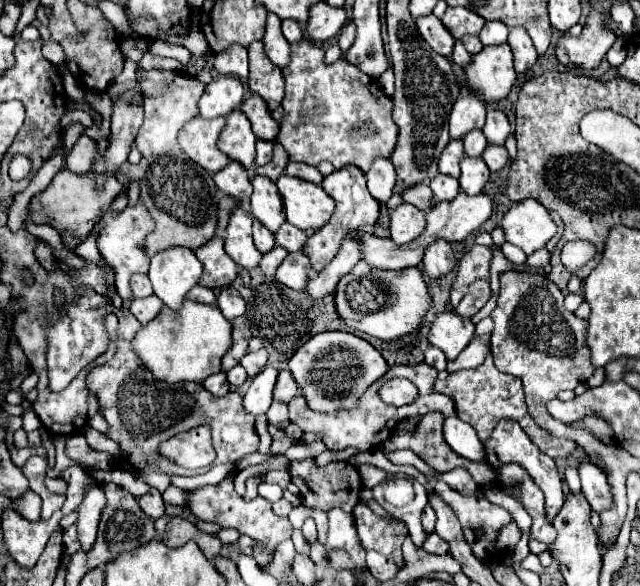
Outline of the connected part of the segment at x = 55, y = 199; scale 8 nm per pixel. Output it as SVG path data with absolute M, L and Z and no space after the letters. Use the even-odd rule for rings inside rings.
M60 171L52 183L38 195L30 199L28 213L34 223L52 225L60 237L64 239L64 245L70 245L70 241L82 241L94 223L104 215L106 209L110 209L110 203L116 199L116 195L122 191L122 185L116 181L116 177L110 177L104 185L104 191L96 189L96 175L76 175L72 171Z

